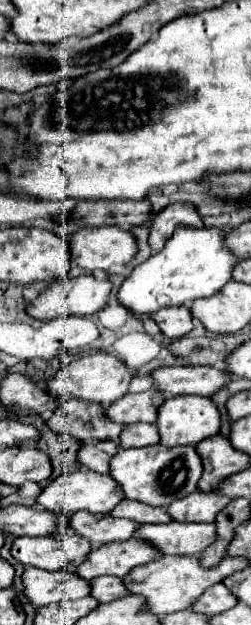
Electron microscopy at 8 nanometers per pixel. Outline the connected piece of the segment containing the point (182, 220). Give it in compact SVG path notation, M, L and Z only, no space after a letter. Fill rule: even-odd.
M169 204L157 216L151 220L149 226L149 246L151 252L157 254L163 250L165 242L173 236L177 226L189 226L189 228L201 228L203 222L197 214L197 210L191 204Z

